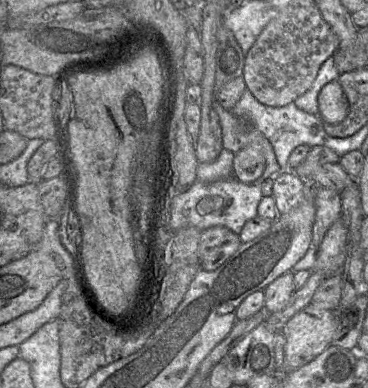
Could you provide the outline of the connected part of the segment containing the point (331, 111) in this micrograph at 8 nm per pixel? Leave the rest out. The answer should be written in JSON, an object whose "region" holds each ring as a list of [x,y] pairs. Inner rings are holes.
{"region":[[[338,79],[326,84],[318,96],[319,116],[322,121],[338,125],[348,115],[349,104]]]}

